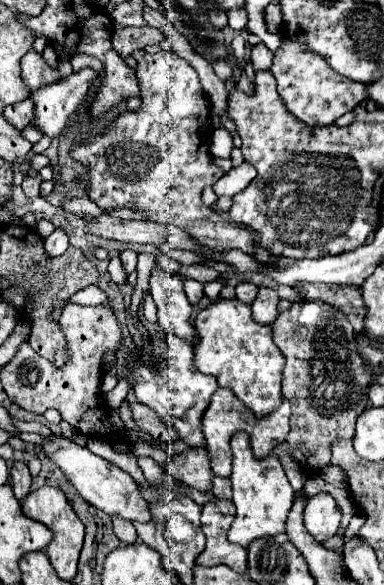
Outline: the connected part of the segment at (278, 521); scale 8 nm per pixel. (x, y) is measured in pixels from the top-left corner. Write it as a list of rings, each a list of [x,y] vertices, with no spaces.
[[[236,433],[230,445],[232,445],[230,481],[232,481],[232,491],[234,491],[232,501],[236,507],[236,517],[228,533],[228,539],[236,545],[248,547],[252,541],[260,537],[274,537],[274,535],[284,533],[288,511],[292,509],[292,503],[294,503],[294,489],[288,483],[278,457],[268,457],[262,461],[254,459],[246,433]]]

